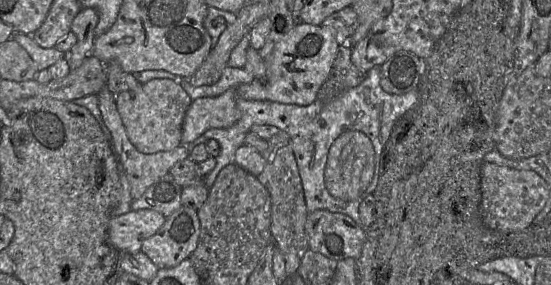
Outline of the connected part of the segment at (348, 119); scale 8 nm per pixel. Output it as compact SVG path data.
M375 66L366 72L364 80L356 87L344 90L337 98L321 102L315 100L307 106L283 104L272 101L252 101L238 98L237 108L241 113L240 119L226 129L213 128L204 132L190 144L184 145L191 152L197 145L216 140L220 145L220 153L216 157L216 166L204 178L205 186L210 190L219 172L229 164L235 164L235 153L244 145L245 136L254 125L271 125L286 132L292 143L292 150L296 159L304 190L304 197L308 213L316 210L326 210L332 213L345 214L361 225L359 206L369 195L373 194L379 180L380 160L383 150L391 136L396 121L411 110L418 101L416 89L405 94L389 94L380 86L380 67Z

